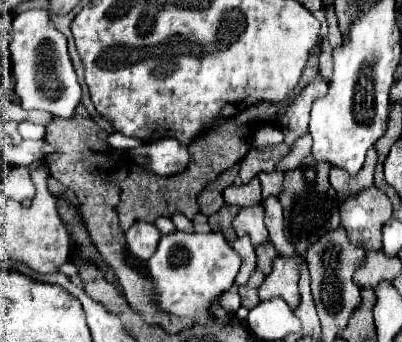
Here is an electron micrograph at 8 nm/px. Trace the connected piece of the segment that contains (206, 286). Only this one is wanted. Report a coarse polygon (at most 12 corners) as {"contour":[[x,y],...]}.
{"contour":[[172,232],[148,260],[160,306],[204,324],[240,256],[220,232]]}

